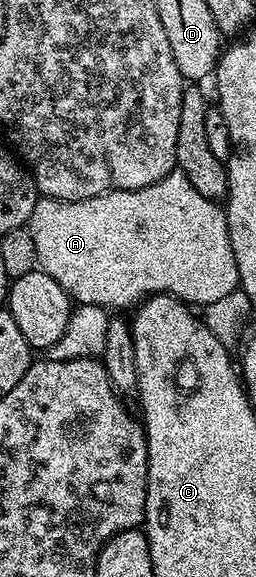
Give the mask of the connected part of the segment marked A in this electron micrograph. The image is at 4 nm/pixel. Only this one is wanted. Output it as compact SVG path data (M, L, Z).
M177 168L171 170L170 174L161 178L160 181L153 182L151 186L145 186L139 190L110 190L106 194L97 194L95 198L85 198L79 202L60 202L56 198L39 197L30 217L28 229L38 257L37 265L48 276L52 276L52 280L56 280L56 284L60 284L60 288L64 288L75 303L83 306L113 308L113 306L124 305L129 298L139 297L138 299L141 299L151 294L173 294L175 298L181 298L191 307L203 308L212 304L213 301L223 299L240 286L225 209L215 199L205 198L196 188L192 188L192 180L188 180L188 176L184 176Z

